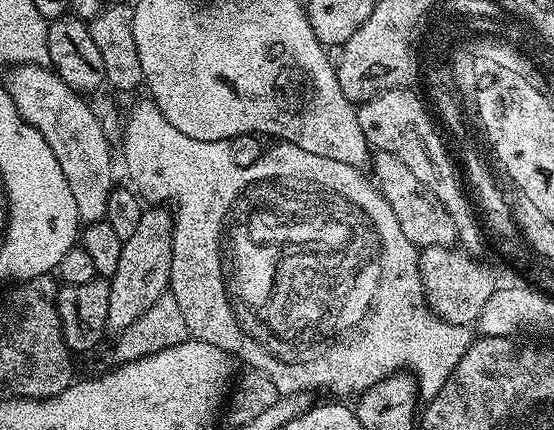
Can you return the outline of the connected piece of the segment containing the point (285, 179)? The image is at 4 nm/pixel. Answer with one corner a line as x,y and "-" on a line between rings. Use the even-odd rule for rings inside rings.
144,98
131,112
131,118
127,122
127,133
123,136
123,156
127,159
127,172
131,175
130,183
135,191
148,205
170,206
173,209
175,225
171,239
169,295
180,306
190,335
201,342
209,342
209,346
225,350
236,361
244,360
248,369
264,372
272,380
280,396
296,396
302,392
332,392
335,395
332,397
335,398
347,398
343,396
351,395
354,397
366,388
374,388
377,382
407,370
403,368
412,368
416,372
414,375
417,377
417,392
420,397
430,398
437,395
441,386
445,386
449,374
453,374
457,362
461,362
465,350
473,343
473,332
468,325
451,324
431,311
419,269
420,249
413,242
409,242
409,238
405,238
401,231
401,222
397,222
397,214
393,214
389,202
385,202
385,198
379,193
376,181
370,175
363,176
363,168
354,168
337,158
325,158
321,154
301,150
301,146
293,146
286,142
275,142
272,145
272,148
270,145
264,151
263,157
257,163
242,168
234,164
233,158
229,158
228,141
198,140
189,138
189,134
181,134
181,130
177,130
177,126
173,126
173,122
169,122
169,118
161,114
154,100
-
387,256
395,260
395,264
388,266
383,281
376,286
373,304
372,296
364,290
371,272
379,269

